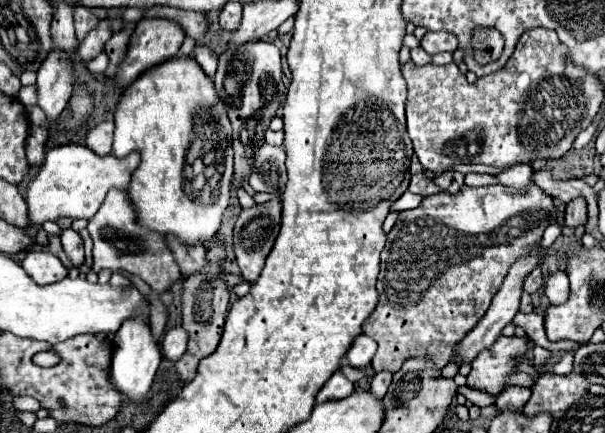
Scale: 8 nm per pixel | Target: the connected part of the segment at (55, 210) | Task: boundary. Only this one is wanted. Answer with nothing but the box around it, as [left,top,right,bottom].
[27,145,139,225]

